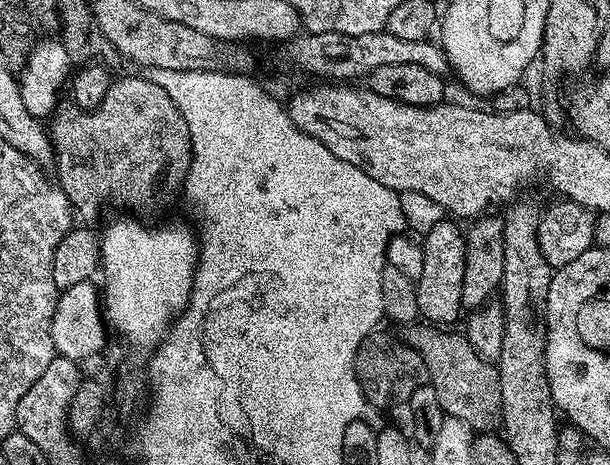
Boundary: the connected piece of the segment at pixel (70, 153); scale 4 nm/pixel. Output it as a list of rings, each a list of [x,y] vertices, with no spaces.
[[[143,74],[140,75],[124,75],[113,78],[110,89],[106,89],[106,97],[102,97],[102,105],[98,105],[98,109],[93,111],[82,111],[79,109],[71,109],[72,111],[63,111],[63,109],[55,112],[54,118],[50,123],[50,138],[54,148],[54,168],[60,174],[58,185],[66,193],[69,203],[72,204],[75,214],[80,215],[81,220],[92,221],[88,219],[96,219],[100,215],[100,206],[103,203],[125,203],[128,207],[133,207],[136,211],[160,211],[168,202],[184,186],[184,180],[188,177],[188,171],[192,167],[192,142],[190,141],[190,129],[186,125],[186,121],[182,117],[182,113],[178,113],[178,105],[174,105],[174,101],[170,101],[170,96],[166,94],[166,89],[162,89],[159,85],[154,85],[154,81],[150,81]]]

